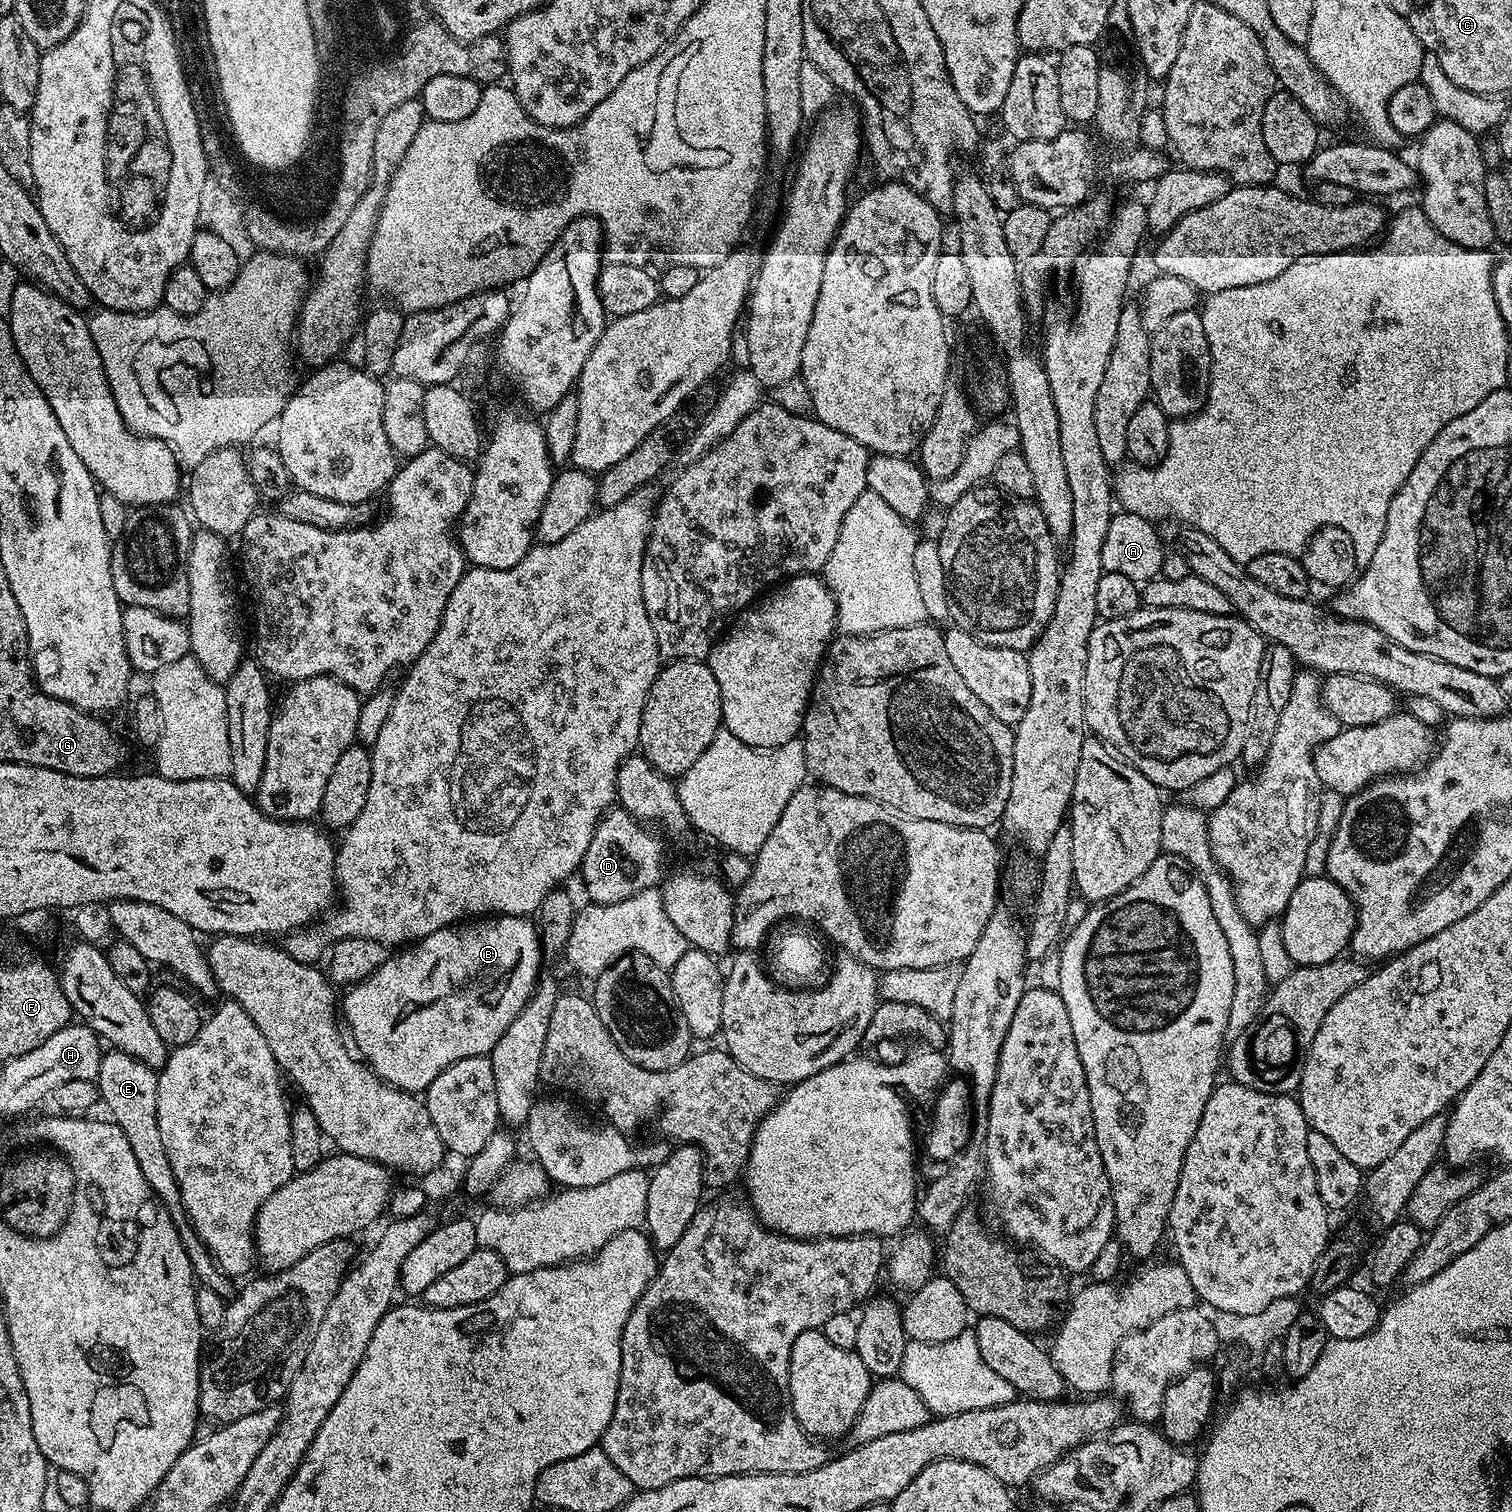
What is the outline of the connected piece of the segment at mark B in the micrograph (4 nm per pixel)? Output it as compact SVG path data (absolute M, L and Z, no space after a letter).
M489 915L487 918L472 918L459 926L438 930L397 952L400 952L397 956L396 953L389 955L388 960L382 962L382 966L378 966L378 970L374 970L374 974L370 974L370 978L366 978L360 984L351 985L345 991L348 993L342 996L342 1020L350 1033L350 1040L355 1051L359 1053L364 1063L380 1077L381 1081L392 1085L393 1088L401 1088L402 1091L413 1094L423 1093L430 1086L430 1082L434 1082L434 1078L438 1078L438 1074L442 1074L442 1070L454 1066L454 1062L458 1062L462 1058L489 1055L502 1034L505 1034L507 1027L514 1022L514 1018L517 1018L519 1012L526 1006L532 992L536 989L537 981L542 976L540 934L537 925L527 916Z

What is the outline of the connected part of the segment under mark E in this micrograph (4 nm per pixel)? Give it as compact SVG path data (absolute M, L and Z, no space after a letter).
M108 1050L100 1058L100 1075L98 1087L103 1107L108 1107L107 1115L112 1123L124 1132L126 1142L134 1150L134 1158L142 1169L142 1176L146 1184L156 1195L156 1199L163 1204L165 1210L172 1215L172 1220L180 1230L180 1241L186 1250L186 1258L192 1263L192 1274L203 1287L214 1290L214 1293L228 1298L233 1295L233 1281L221 1272L216 1265L216 1259L208 1253L204 1245L204 1236L196 1233L188 1225L189 1213L184 1210L182 1194L176 1181L177 1172L170 1170L170 1158L166 1155L166 1146L162 1142L162 1134L158 1130L158 1086L156 1085L157 1073L147 1068L138 1058L126 1052Z

